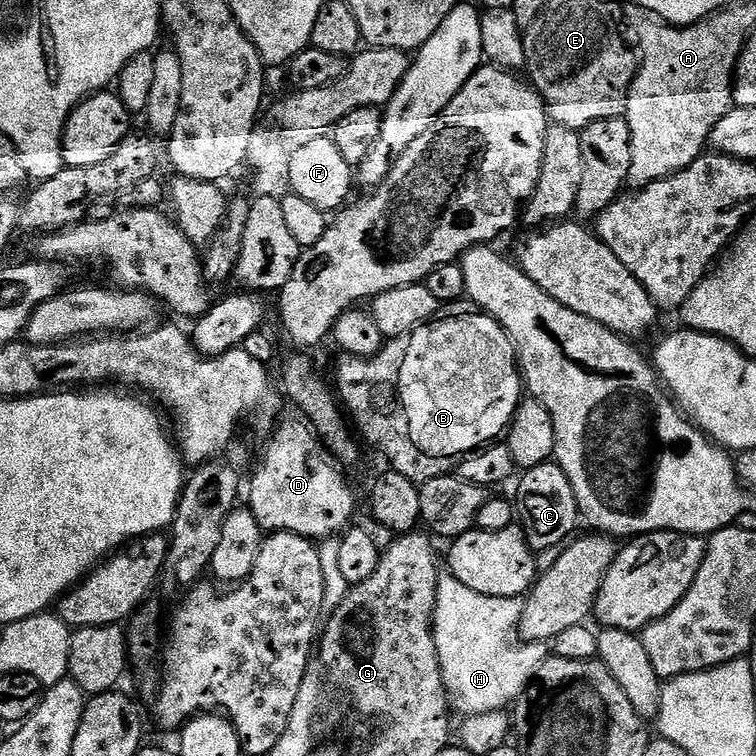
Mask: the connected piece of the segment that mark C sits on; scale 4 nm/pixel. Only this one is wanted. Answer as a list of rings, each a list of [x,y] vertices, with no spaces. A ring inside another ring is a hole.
[[[555,462],[540,464],[525,476],[528,477],[524,480],[524,492],[528,497],[520,504],[519,527],[522,535],[533,553],[541,554],[540,552],[548,552],[556,547],[559,549],[573,535],[571,532],[575,530],[576,524],[581,523],[580,511],[574,492],[570,490],[570,482]]]

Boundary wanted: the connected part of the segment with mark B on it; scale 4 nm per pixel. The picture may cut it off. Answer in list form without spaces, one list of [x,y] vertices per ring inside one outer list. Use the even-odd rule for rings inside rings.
[[[475,314],[476,316],[456,316],[453,320],[437,319],[416,329],[411,336],[407,337],[408,349],[406,350],[406,362],[402,362],[402,374],[400,375],[400,404],[404,407],[404,413],[410,426],[410,438],[414,446],[422,455],[433,462],[445,462],[452,460],[455,456],[467,457],[485,446],[491,445],[495,436],[503,437],[506,429],[512,422],[512,416],[522,403],[522,373],[518,367],[516,353],[512,342],[503,328],[492,319],[491,316]]]

